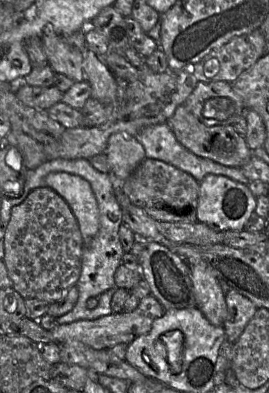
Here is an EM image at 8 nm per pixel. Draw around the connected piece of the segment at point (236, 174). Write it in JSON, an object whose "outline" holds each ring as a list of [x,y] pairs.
{"outline":[[[158,124],[147,126],[141,129],[134,137],[145,149],[146,158],[161,160],[165,163],[185,171],[194,177],[197,181],[201,181],[207,174],[216,174],[227,176],[240,183],[252,181],[246,178],[239,167],[229,167],[217,163],[211,159],[200,157],[188,149],[186,149],[175,137],[171,128],[166,124]]]}

